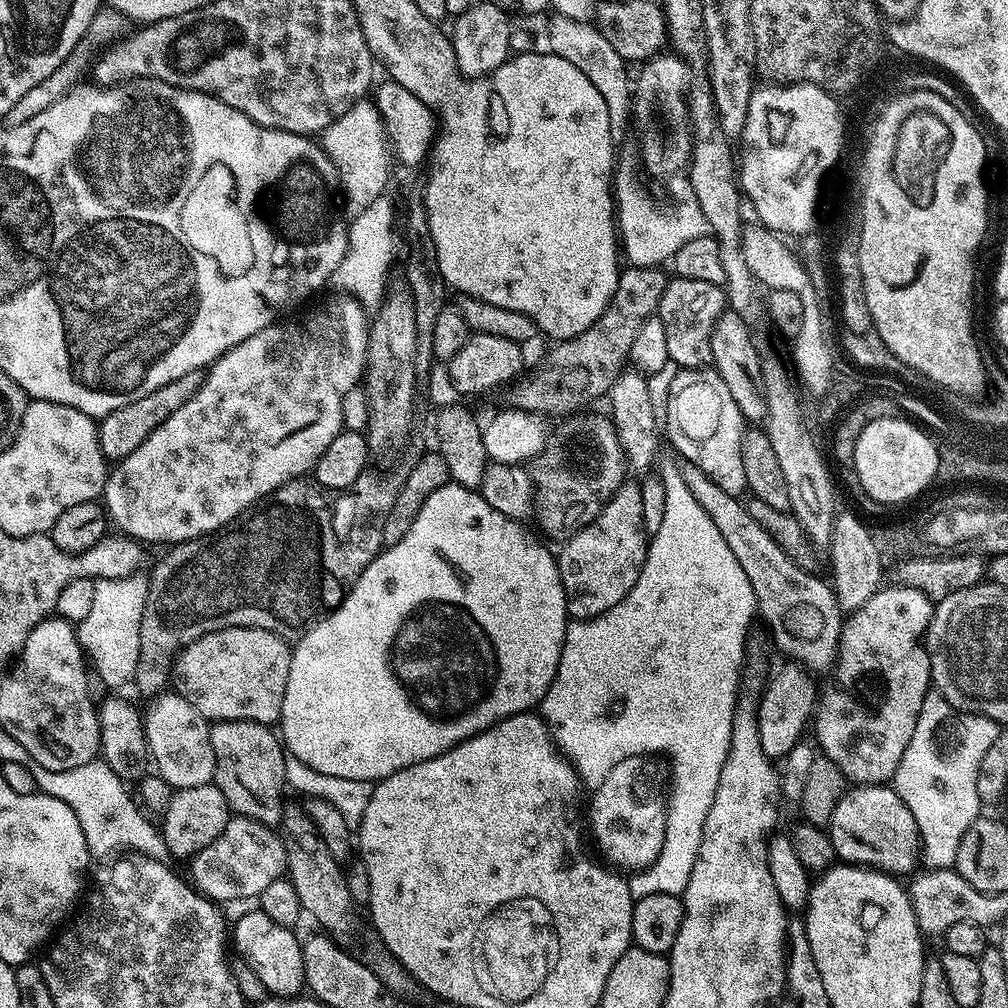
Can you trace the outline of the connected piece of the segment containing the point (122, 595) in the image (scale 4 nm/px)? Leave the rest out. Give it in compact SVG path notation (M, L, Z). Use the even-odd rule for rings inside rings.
M137 574L118 578L117 580L97 580L94 586L94 603L89 616L82 618L78 625L80 646L90 661L95 674L106 682L111 690L124 690L136 679L136 667L140 661L140 631L142 630L142 614L148 601L148 580Z

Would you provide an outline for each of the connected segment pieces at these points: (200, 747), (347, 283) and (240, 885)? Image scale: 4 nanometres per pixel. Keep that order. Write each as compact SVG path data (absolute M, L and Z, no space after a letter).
M175 690L161 691L153 700L156 701L148 709L145 707L142 715L150 760L155 771L170 782L174 790L213 783L216 759L214 746L210 742L212 724Z
M388 194L374 198L366 210L355 213L348 226L348 249L338 266L334 284L365 310L379 309L386 299L388 275L396 260L396 204Z
M233 815L222 835L195 853L190 863L188 872L192 875L192 887L213 902L258 898L270 882L285 875L288 867L283 839L269 825L238 815Z

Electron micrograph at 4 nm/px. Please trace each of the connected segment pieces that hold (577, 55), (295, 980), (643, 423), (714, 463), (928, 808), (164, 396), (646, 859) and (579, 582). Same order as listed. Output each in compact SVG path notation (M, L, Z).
M553 15L548 24L549 51L560 58L573 63L590 82L597 87L598 92L605 99L609 115L610 136L613 144L620 146L626 136L631 123L631 95L630 76L626 74L626 61L618 54L614 46L610 45L600 29L587 21L574 20L565 16Z
M259 910L244 912L236 920L236 925L231 925L230 940L236 943L236 952L243 963L258 974L262 986L273 997L277 996L299 996L305 987L304 963L302 962L301 937L296 937L297 933L286 926L278 926L271 918L266 918L266 914Z
M625 370L620 373L620 376L618 377L618 379L616 379L616 381L614 382L614 386L612 387L612 389L608 391L608 395L606 397L606 403L608 403L610 407L612 407L612 413L610 413L610 419L614 427L616 427L616 437L618 438L618 442L620 443L620 448L624 452L624 462L625 462L627 471L629 473L648 472L651 470L651 468L653 471L654 465L657 463L657 460L658 460L658 455L656 456L656 451L658 451L660 448L660 440L662 444L662 424L661 424L661 421L658 419L658 412L656 416L656 404L654 401L652 401L652 388L650 385L648 385L649 377L640 370L633 370L633 371L634 372L631 372L631 370Z
M686 368L675 373L677 376L668 384L668 413L663 413L662 424L666 429L666 440L676 447L676 452L691 467L697 468L710 477L726 494L740 496L747 489L746 473L742 471L740 439L746 427L744 415L738 410L726 382L714 370Z
M935 690L929 691L928 696L922 702L922 710L918 714L918 722L914 726L914 738L910 738L910 746L906 746L906 754L902 754L902 762L898 762L896 777L890 781L890 784L902 798L902 802L906 802L906 810L910 810L910 814L914 814L914 822L918 822L918 830L920 831L920 854L923 863L928 863L925 865L929 869L951 869L956 863L958 846L962 842L966 830L970 830L972 823L980 819L982 805L978 798L978 766L982 766L982 754L986 750L990 750L990 745L994 742L994 738L998 738L1000 729L1001 725L997 724L995 720L987 720L985 716L975 716L969 712L960 712L954 706L950 706L950 702L946 702L946 698L942 698L939 692Z
M200 372L182 374L182 378L174 378L174 382L166 382L166 386L161 386L159 390L153 390L143 398L138 398L138 402L118 406L118 410L99 417L98 446L101 447L105 460L119 462L130 458L130 454L134 454L134 450L138 450L138 446L142 446L142 442L146 442L148 435L158 430L158 426L162 426L162 422L166 422L166 418L170 418L174 410L186 406L189 398L198 390L201 379Z
M649 754L647 756L631 756L630 758L626 758L626 762L618 762L618 766L614 766L614 770L610 770L610 778L606 778L606 782L602 782L602 786L591 793L592 805L590 805L589 808L587 805L586 808L586 820L590 825L591 839L592 836L596 839L596 844L600 847L601 852L599 855L603 857L609 865L615 866L617 869L625 870L624 868L632 868L628 870L639 870L646 868L649 864L653 864L653 862L656 861L658 854L662 850L662 838L664 837L666 826L668 825L668 805L666 803L666 784L664 788L664 768L656 760L659 759L657 759L655 755Z
M625 482L608 499L594 522L568 537L561 547L565 548L558 552L558 563L571 619L592 620L618 606L630 594L648 553L645 523L644 496L636 485Z

